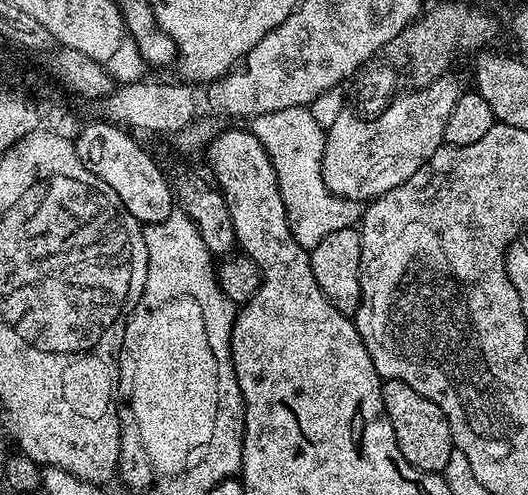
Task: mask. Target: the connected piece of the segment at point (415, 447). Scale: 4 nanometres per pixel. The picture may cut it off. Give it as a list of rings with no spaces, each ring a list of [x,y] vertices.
[[[401,380],[384,381],[383,411],[389,416],[389,424],[393,424],[401,456],[405,456],[405,460],[413,464],[413,468],[423,470],[426,474],[442,474],[449,464],[449,456],[455,451],[455,441],[449,420],[445,420],[445,412],[441,412],[441,408],[437,408],[433,400],[425,400],[421,392],[413,392],[413,388],[409,388],[409,384]]]

